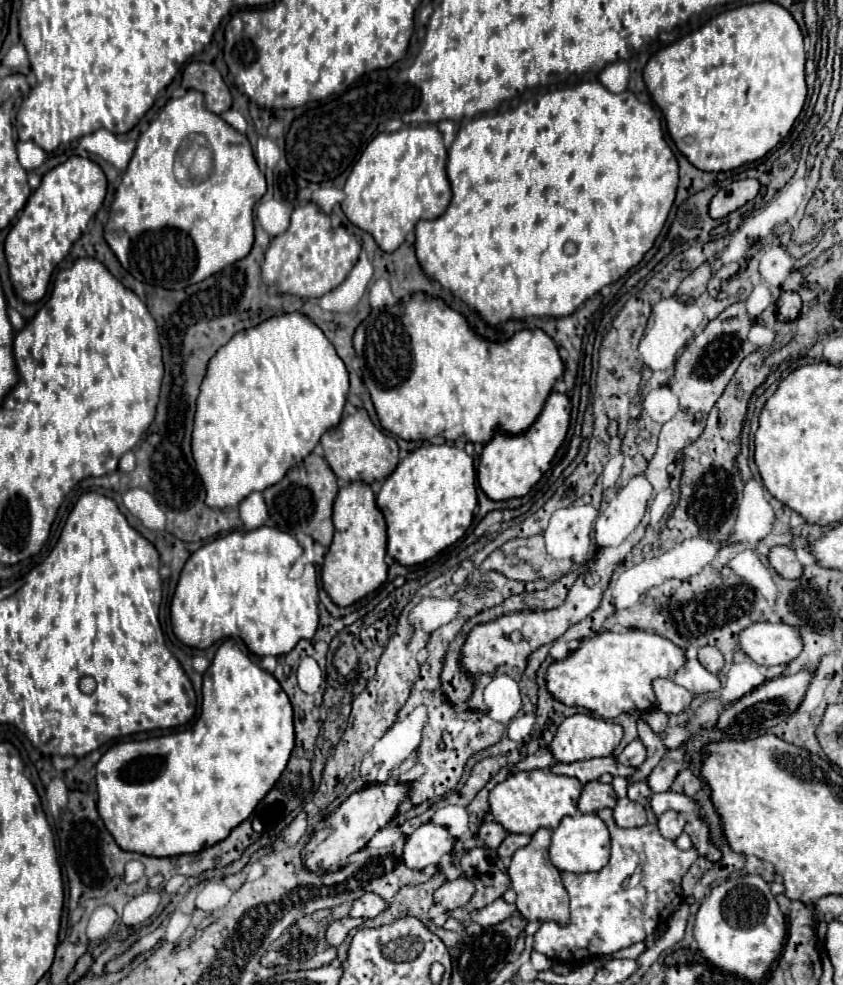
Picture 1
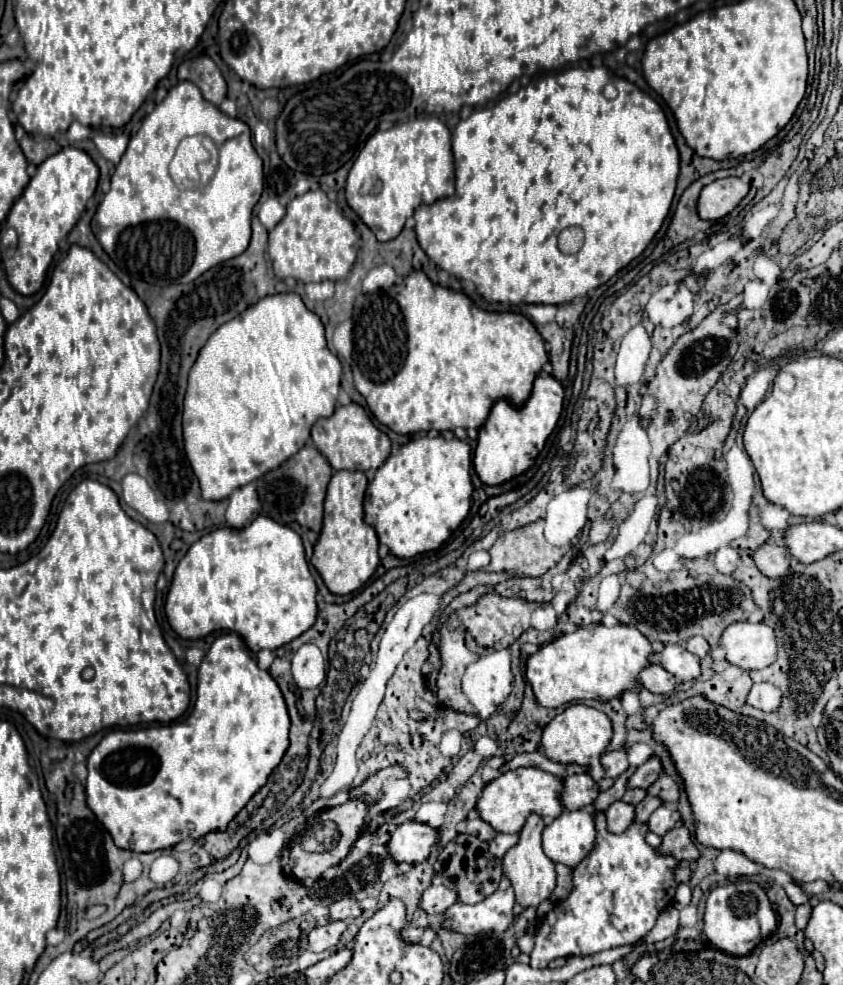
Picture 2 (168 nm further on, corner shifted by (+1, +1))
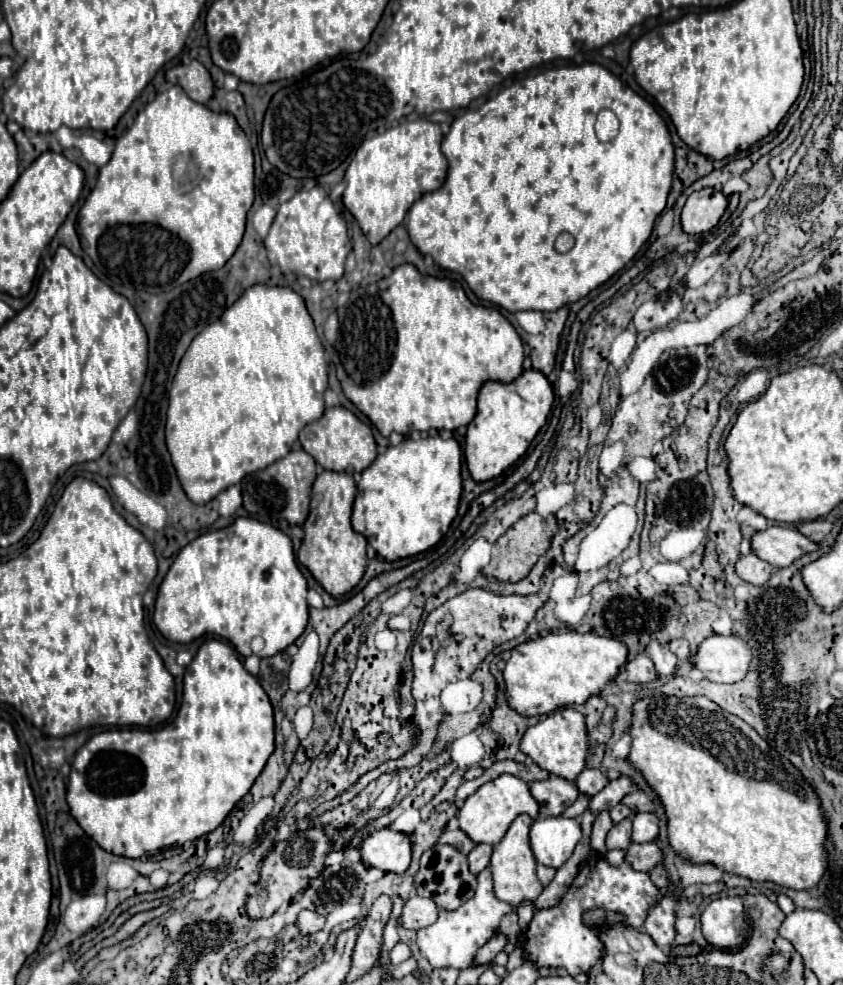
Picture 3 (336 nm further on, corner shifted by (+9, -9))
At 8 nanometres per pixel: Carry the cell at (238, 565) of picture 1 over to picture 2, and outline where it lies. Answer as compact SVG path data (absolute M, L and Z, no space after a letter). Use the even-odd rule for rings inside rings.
M258 516L244 528L218 528L194 542L176 566L166 596L166 618L178 636L198 640L216 630L236 632L254 654L292 642L314 624L316 614L316 582L306 562L302 538L292 528L266 516Z

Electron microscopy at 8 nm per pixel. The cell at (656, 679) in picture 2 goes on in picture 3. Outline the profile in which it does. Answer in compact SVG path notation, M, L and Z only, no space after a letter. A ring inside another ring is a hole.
M644 650L626 662L626 680L636 682L636 684L656 680L656 668Z

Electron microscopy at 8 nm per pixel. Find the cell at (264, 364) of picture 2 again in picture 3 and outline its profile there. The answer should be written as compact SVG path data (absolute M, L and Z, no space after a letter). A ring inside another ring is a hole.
M254 284L190 342L180 360L168 398L166 446L178 480L194 504L206 504L246 474L284 458L302 426L324 414L328 372L324 346L306 310L304 298L288 286Z

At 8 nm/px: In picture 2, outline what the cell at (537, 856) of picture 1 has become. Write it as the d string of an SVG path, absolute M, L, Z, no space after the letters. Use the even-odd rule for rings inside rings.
M532 814L524 828L520 830L520 842L506 852L502 858L502 868L506 878L512 882L512 888L516 892L516 902L522 908L538 906L540 902L550 898L550 892L556 888L556 870L554 862L542 852L542 830L544 830L544 820L538 814Z

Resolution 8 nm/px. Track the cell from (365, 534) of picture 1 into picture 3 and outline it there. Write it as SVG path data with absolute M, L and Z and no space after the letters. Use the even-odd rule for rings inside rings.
M324 470L316 476L310 494L310 514L304 522L304 540L298 550L298 562L304 564L312 576L324 586L328 594L340 598L350 592L366 570L366 538L358 534L352 524L352 504L356 496L354 478L346 472Z

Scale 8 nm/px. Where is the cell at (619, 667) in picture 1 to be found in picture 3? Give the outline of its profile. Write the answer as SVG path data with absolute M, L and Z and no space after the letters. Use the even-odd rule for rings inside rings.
M574 630L556 634L550 632L548 636L540 636L512 648L510 658L502 670L506 702L522 716L550 714L560 706L584 704L590 696L600 694L600 690L614 680L626 660L626 646L614 638L578 634Z

